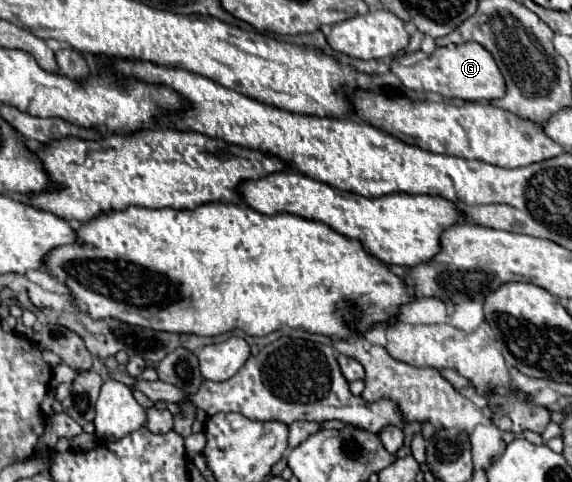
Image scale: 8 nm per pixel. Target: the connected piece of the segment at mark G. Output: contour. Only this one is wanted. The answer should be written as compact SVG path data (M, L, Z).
M464 42L460 46L436 48L432 54L424 54L422 50L412 54L402 54L392 60L392 72L400 78L402 86L414 92L434 92L444 98L478 102L478 100L494 100L506 94L506 80L490 52L482 48L478 42Z

